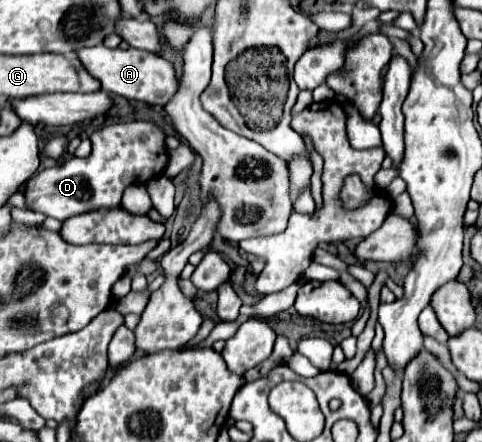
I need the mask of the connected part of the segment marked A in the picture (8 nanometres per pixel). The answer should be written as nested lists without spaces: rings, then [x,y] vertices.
[[[93,46],[93,48],[81,48],[77,52],[77,58],[89,68],[89,74],[93,74],[97,80],[101,80],[101,88],[123,96],[127,100],[137,100],[153,106],[165,106],[171,102],[171,98],[179,90],[179,74],[175,72],[175,66],[151,52],[141,52],[135,48],[121,50],[121,48],[107,48],[107,46]]]

